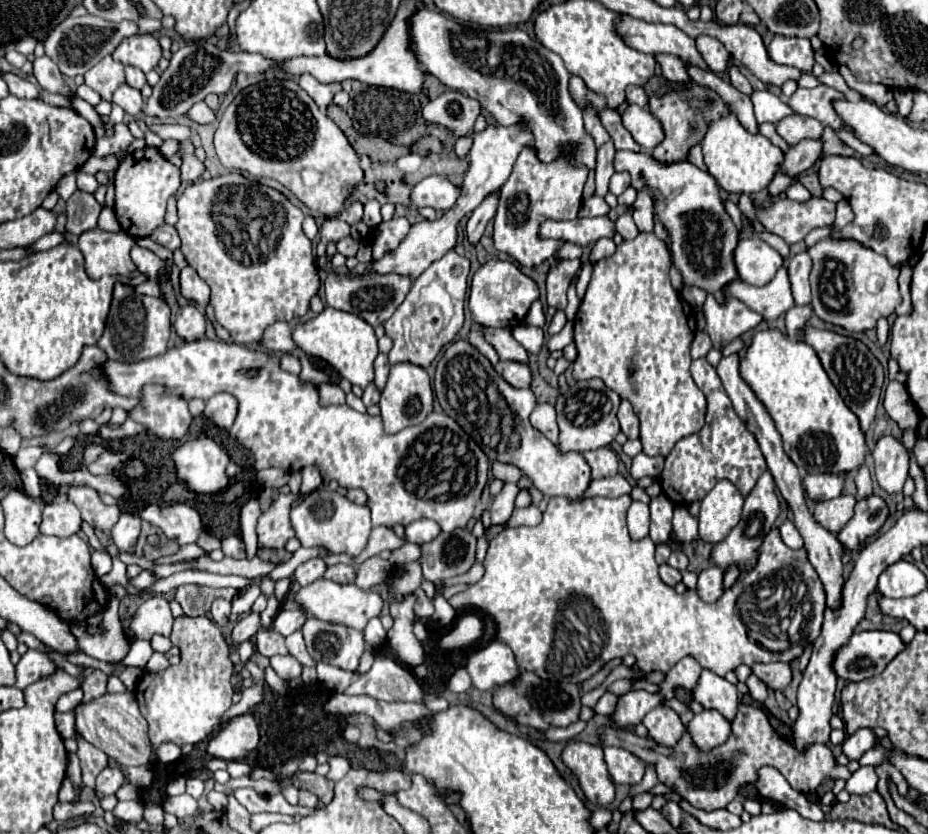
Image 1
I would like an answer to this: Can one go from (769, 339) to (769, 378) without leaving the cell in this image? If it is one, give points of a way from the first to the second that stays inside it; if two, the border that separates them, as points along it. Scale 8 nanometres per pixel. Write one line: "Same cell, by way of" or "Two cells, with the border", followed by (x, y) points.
Same cell, by way of (768, 360)

